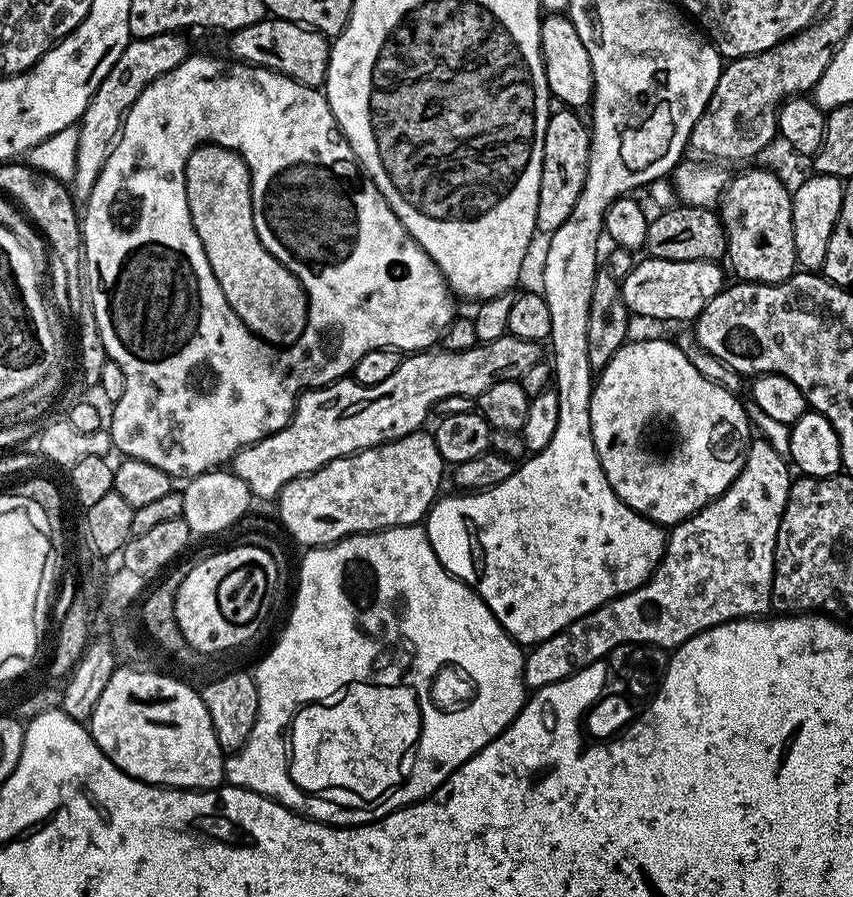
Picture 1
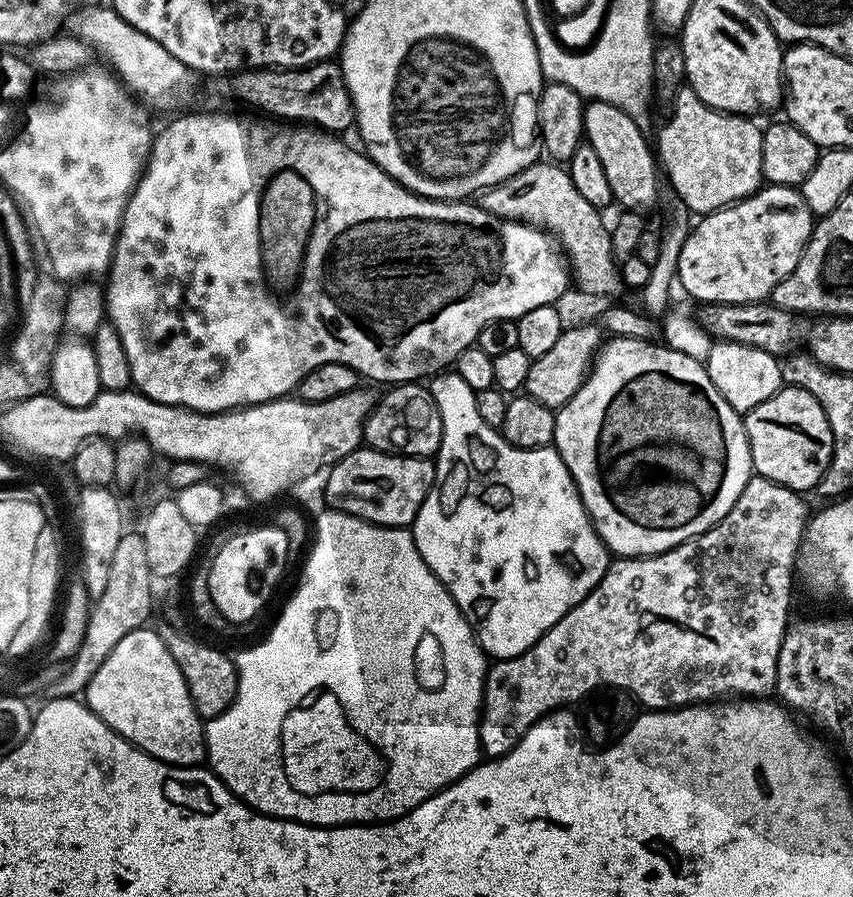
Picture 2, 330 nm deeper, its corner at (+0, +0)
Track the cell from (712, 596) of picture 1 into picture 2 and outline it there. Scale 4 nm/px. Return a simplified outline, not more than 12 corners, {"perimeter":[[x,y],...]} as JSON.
{"perimeter":[[801,493],[616,558],[484,678],[505,756],[599,681],[648,704],[775,693]]}

